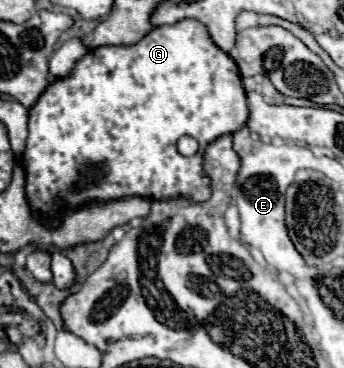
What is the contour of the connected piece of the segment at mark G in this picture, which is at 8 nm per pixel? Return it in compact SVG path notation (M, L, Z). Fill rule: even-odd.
M184 18L184 20L170 24L170 26L156 26L138 44L132 44L132 46L100 46L100 48L88 50L88 54L78 60L74 70L68 76L56 78L52 84L48 84L48 88L40 94L36 104L28 110L28 132L30 134L28 134L26 150L22 154L22 166L26 172L26 198L28 198L30 210L34 216L40 218L40 222L46 228L58 228L64 210L72 210L72 208L78 210L78 208L84 208L88 204L122 200L122 198L130 198L130 196L152 198L152 200L188 198L194 204L206 202L206 200L210 200L212 184L210 184L210 178L206 176L204 166L202 166L204 152L206 152L210 142L214 142L216 138L220 138L224 134L238 132L240 128L246 126L246 122L248 122L248 104L246 104L246 92L244 92L244 86L240 80L238 66L226 52L222 52L212 42L206 26L196 18ZM180 136L192 136L198 140L200 148L194 156L186 158L178 152L176 142Z

